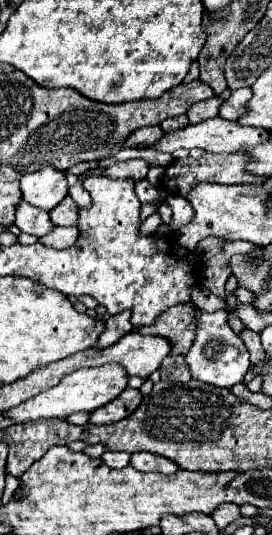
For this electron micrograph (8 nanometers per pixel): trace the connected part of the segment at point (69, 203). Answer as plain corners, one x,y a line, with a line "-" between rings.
66,197
62,203
58,203
50,211
50,217
52,217
52,223
54,225
74,227
74,225
78,225
78,211
80,211
80,207
70,197

